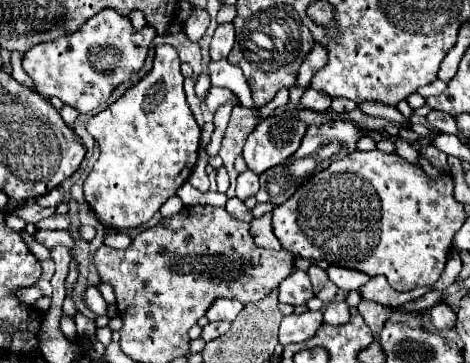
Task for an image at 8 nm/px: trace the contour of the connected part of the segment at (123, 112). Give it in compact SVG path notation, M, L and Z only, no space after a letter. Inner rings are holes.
M170 44L156 46L156 58L152 72L142 78L136 86L132 86L118 102L110 108L98 112L88 122L88 132L100 144L100 158L96 168L88 174L84 182L84 196L96 214L96 218L114 228L134 228L148 222L158 208L176 194L176 190L190 178L200 148L200 126L196 124L182 88L182 72L178 52Z

